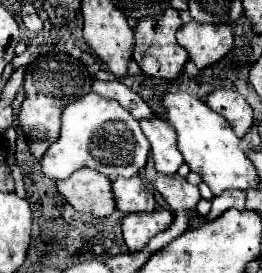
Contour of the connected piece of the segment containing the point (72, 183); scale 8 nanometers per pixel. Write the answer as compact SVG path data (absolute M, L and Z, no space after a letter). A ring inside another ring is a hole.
M78 169L68 179L56 181L56 187L60 195L80 213L106 217L116 209L110 179L92 169Z

